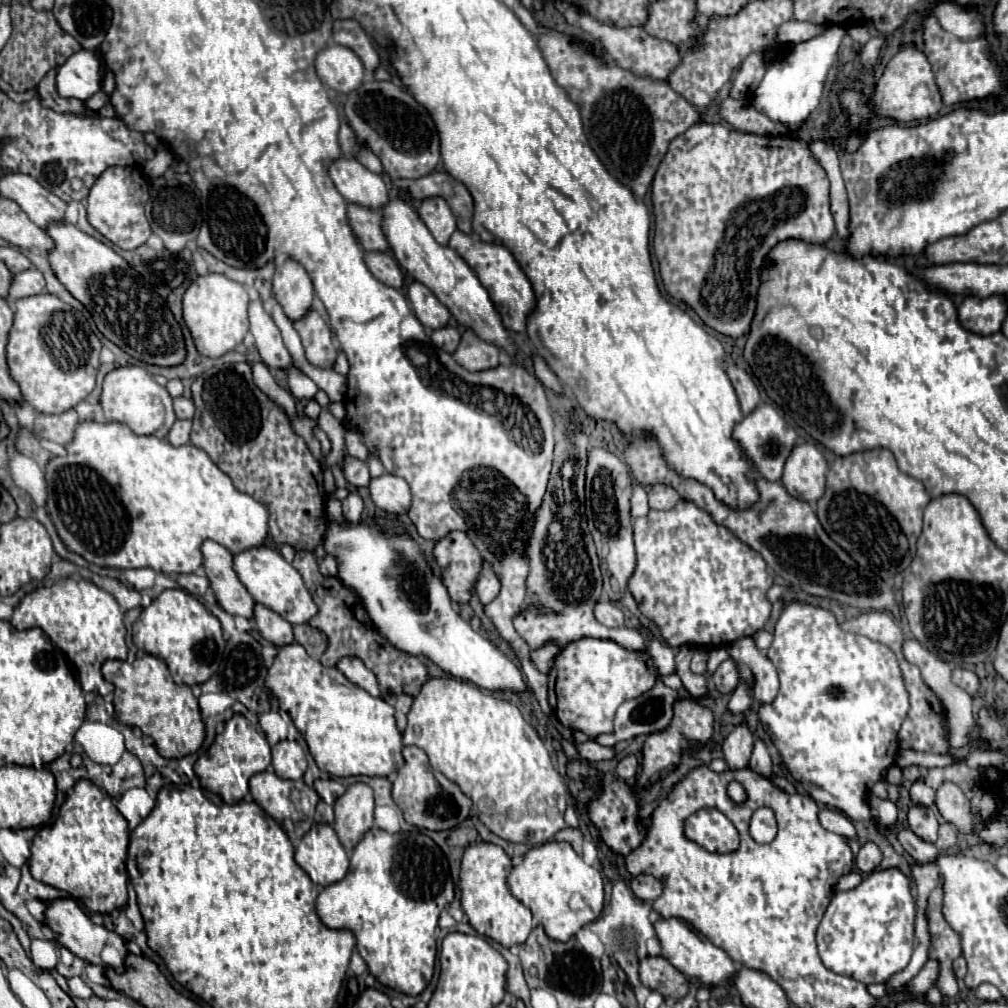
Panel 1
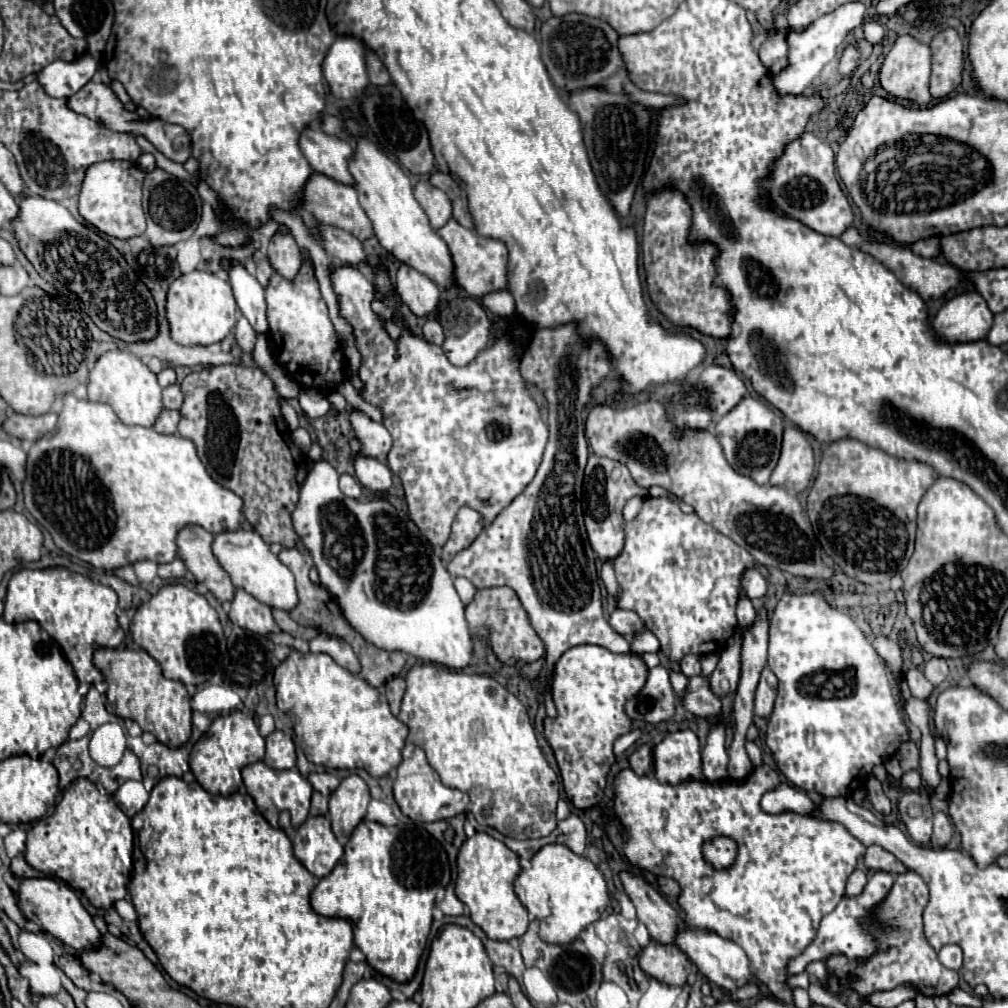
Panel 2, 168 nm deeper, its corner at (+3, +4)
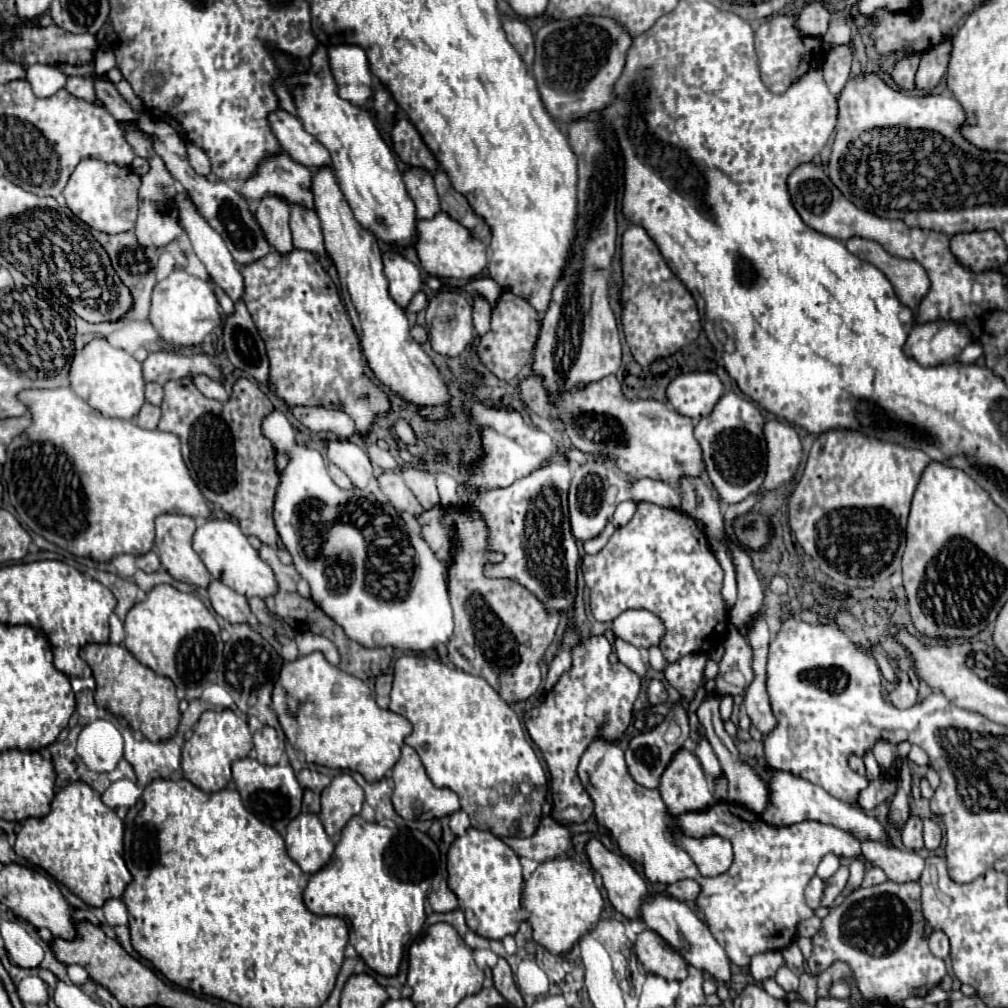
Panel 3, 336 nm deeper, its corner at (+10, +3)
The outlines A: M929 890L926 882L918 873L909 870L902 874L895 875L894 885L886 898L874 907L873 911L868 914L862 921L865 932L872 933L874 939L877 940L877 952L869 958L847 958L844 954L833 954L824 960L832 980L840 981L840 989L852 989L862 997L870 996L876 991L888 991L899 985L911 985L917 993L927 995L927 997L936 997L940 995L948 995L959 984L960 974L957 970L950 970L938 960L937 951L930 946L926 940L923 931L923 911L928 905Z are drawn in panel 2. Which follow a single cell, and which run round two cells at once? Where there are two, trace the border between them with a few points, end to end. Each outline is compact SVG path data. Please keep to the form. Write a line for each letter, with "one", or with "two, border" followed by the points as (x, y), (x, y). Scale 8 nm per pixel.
A: one

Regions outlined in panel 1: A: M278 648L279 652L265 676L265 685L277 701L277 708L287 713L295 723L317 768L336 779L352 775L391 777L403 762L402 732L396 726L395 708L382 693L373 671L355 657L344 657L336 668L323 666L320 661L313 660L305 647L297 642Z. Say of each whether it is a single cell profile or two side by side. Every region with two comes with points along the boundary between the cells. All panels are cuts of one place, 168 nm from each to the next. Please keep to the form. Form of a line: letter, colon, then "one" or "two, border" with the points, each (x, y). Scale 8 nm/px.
A: two, border (336, 668), (349, 681), (364, 688), (373, 696), (385, 699)

